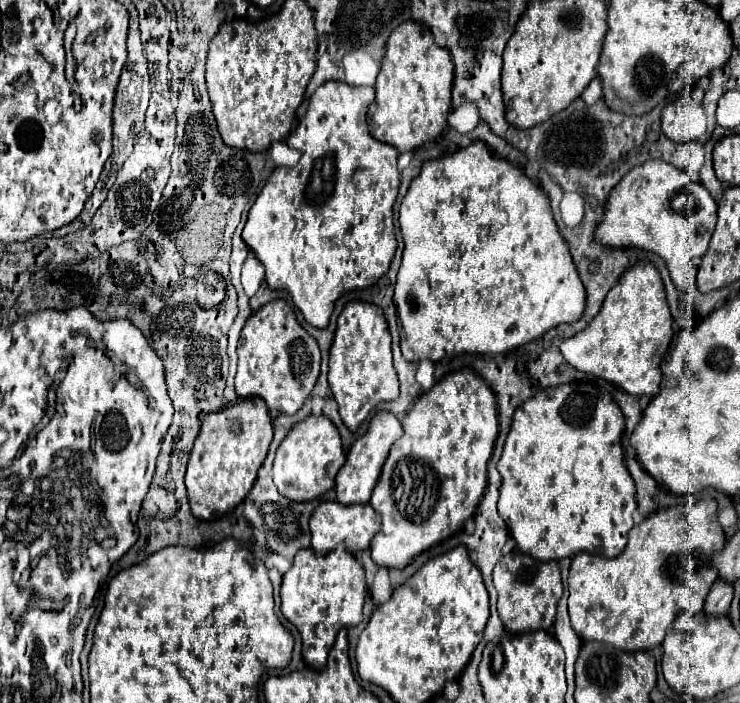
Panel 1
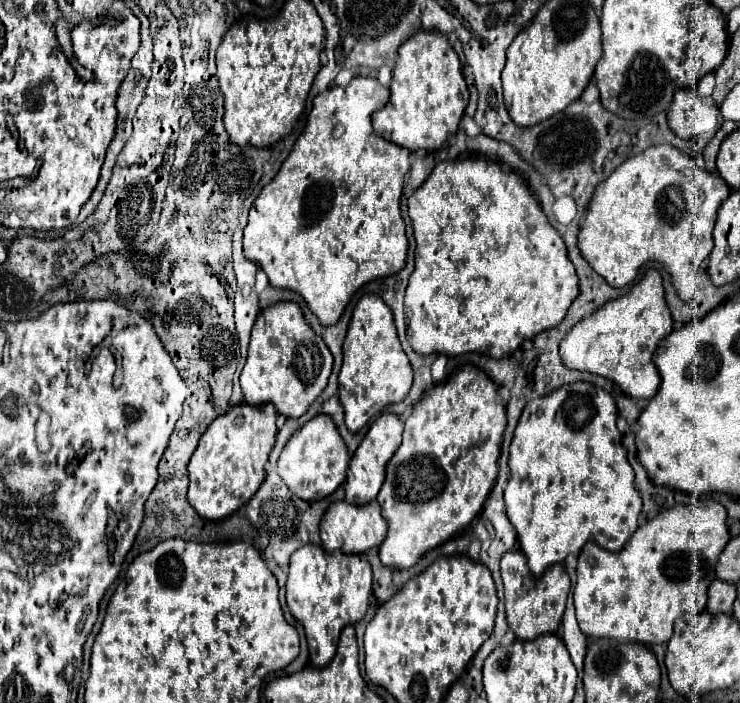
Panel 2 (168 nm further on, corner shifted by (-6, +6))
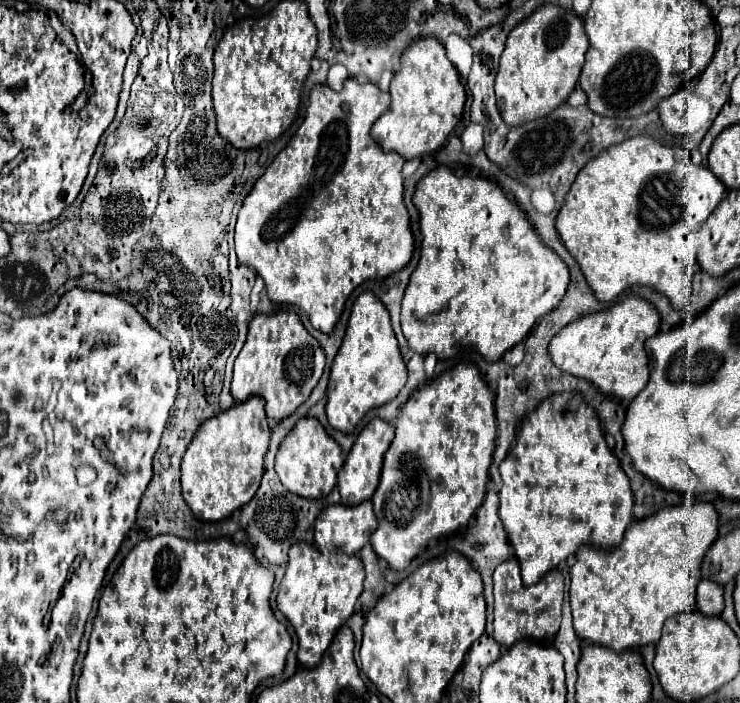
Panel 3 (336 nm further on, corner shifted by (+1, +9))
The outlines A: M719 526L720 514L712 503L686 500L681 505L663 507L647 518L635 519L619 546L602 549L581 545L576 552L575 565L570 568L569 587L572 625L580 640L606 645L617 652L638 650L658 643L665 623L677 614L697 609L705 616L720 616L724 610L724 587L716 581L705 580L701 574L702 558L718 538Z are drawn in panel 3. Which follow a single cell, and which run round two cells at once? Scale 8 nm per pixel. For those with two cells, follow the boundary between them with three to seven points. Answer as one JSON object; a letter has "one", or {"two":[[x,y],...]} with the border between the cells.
{"A":{"two":[[701,577],[695,590],[695,606],[697,608]]}}

